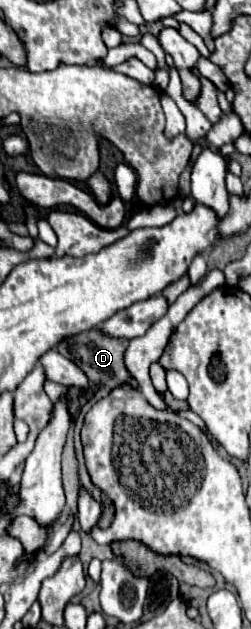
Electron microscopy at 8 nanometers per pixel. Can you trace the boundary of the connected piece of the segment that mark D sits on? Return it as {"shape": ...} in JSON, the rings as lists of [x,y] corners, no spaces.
{"shape":[[[90,330],[90,332],[78,334],[76,338],[66,338],[64,342],[60,342],[58,352],[62,356],[66,356],[68,360],[76,362],[94,384],[98,384],[102,388],[108,388],[108,390],[114,390],[118,386],[124,386],[124,384],[132,382],[132,376],[124,366],[126,346],[128,346],[126,338],[122,338],[122,340],[120,338],[104,338],[98,330]]]}

